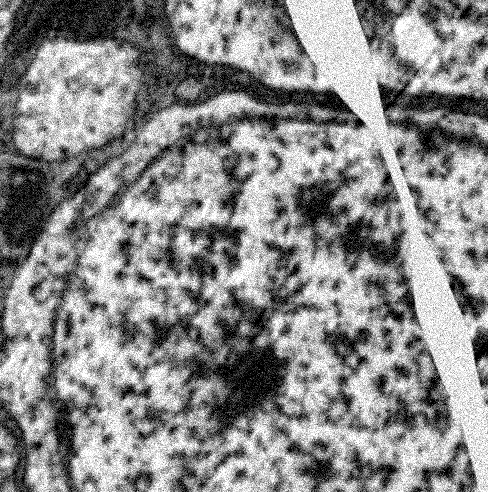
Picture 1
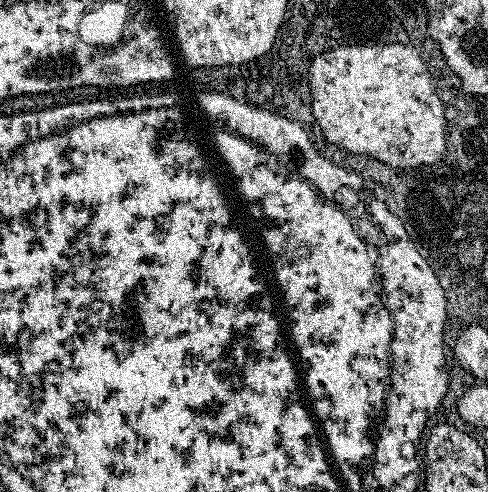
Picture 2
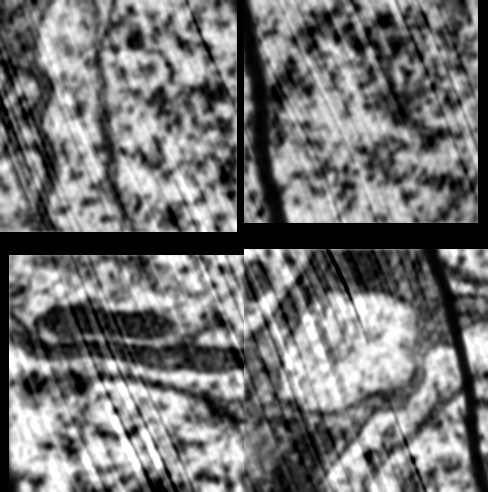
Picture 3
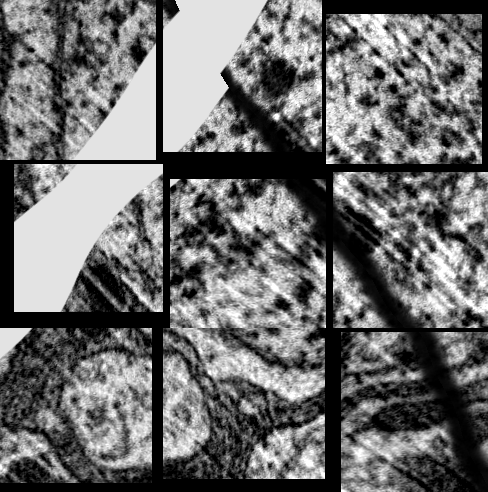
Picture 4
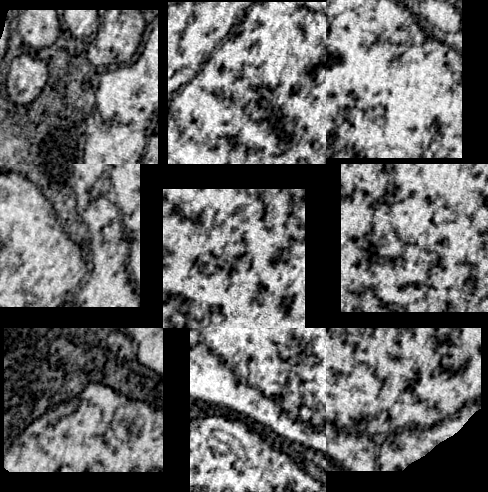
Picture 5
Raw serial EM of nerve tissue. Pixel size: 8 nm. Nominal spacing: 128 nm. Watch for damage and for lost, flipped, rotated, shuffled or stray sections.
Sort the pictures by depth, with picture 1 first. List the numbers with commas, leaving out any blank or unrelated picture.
1, 2, 4, 3, 5

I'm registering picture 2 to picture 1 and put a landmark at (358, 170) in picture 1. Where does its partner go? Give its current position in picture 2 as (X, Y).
(155, 158)

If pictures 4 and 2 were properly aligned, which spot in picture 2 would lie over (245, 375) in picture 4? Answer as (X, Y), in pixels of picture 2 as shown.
(264, 121)

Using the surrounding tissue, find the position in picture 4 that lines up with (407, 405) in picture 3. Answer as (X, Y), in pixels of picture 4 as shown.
(180, 328)

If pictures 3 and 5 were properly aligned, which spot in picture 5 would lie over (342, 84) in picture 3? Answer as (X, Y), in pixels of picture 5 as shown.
(421, 218)

